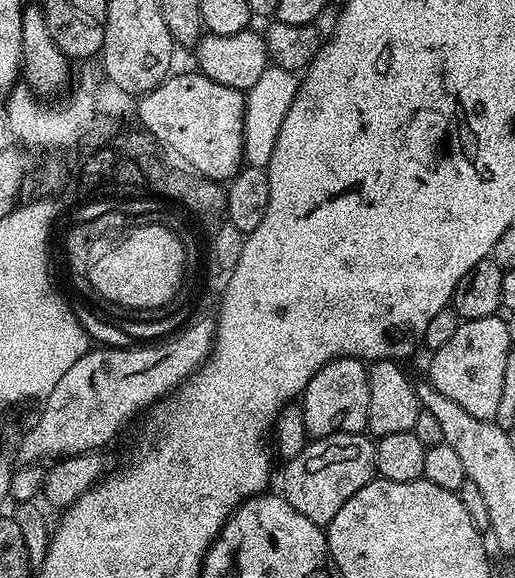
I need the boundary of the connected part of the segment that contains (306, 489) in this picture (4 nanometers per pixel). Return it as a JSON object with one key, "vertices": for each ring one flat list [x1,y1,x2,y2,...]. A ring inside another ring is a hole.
{"vertices":[[365,432,361,433,333,433,331,437,320,437,311,440,303,447,295,457,289,458,285,462,286,470,282,473,281,496,286,498,304,519,312,519,312,523,326,527,329,526,332,519,336,519,336,511,360,491,369,481,376,477,376,451,375,442]]}

